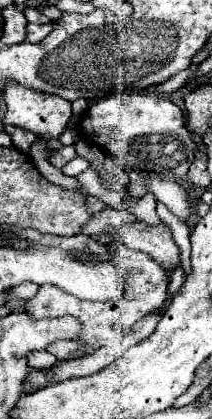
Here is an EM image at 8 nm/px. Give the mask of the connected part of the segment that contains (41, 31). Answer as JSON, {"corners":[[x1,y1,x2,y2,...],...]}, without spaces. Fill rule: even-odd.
{"corners":[[29,23,29,25,27,25,27,41,29,41,29,43,39,43,39,41,43,41,53,29,55,29,55,23,47,23,47,25,33,25,33,23]]}

